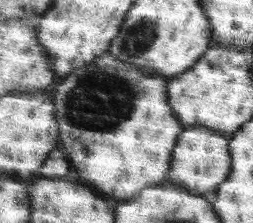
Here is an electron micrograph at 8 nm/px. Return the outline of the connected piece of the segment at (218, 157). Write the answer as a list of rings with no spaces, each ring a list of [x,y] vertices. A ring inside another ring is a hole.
[[[193,126],[186,129],[186,135],[182,135],[182,143],[178,143],[178,155],[174,155],[174,171],[169,171],[164,182],[176,183],[204,196],[206,201],[213,202],[217,196],[217,187],[226,182],[232,170],[233,157],[229,137],[214,132],[212,128]]]

